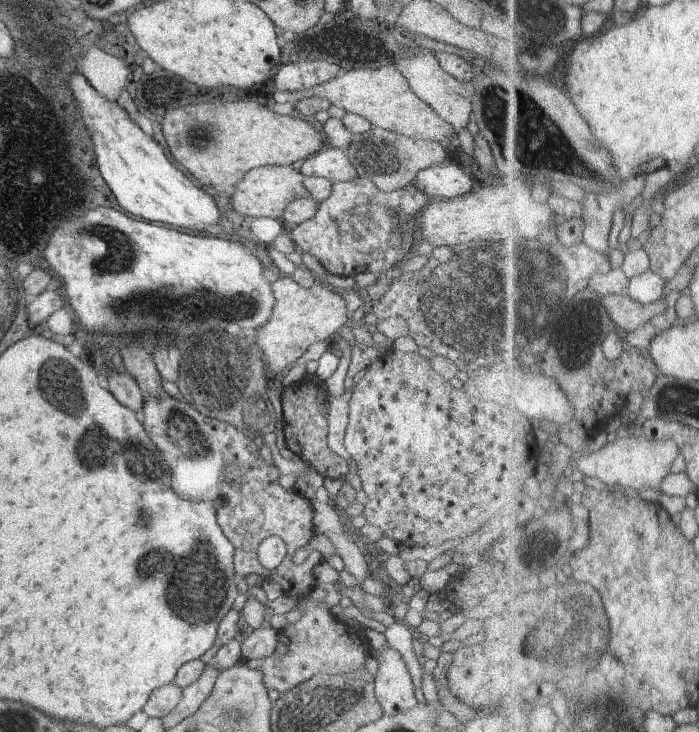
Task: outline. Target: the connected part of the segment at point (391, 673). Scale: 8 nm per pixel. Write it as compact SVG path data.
M391 646L375 652L378 672L375 674L374 694L382 715L398 716L412 710L418 701L406 662Z

